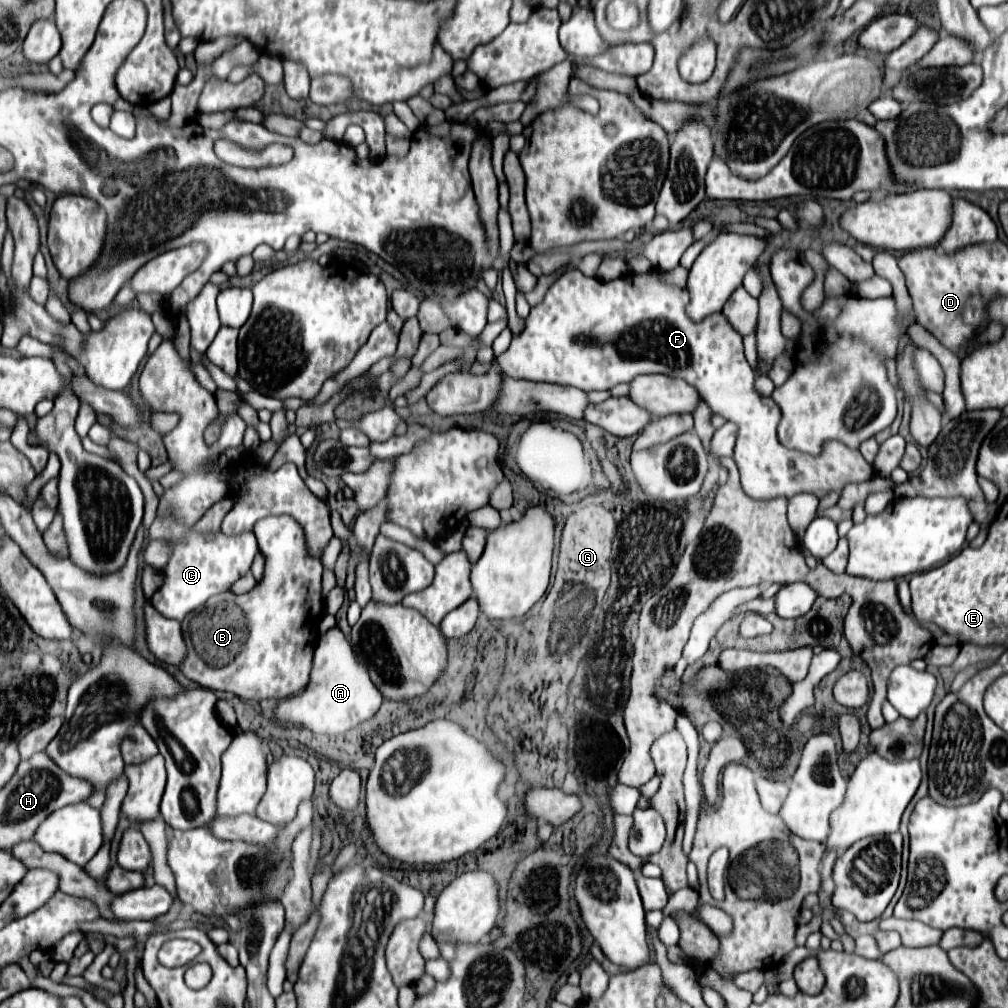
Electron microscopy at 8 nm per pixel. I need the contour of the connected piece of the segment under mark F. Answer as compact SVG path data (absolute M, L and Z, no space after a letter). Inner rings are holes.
M579 269L567 271L565 275L561 275L545 293L543 301L535 307L531 307L529 317L525 319L525 327L523 331L513 337L509 349L497 357L499 365L503 367L503 373L513 377L513 379L527 379L527 381L537 381L537 383L559 383L559 385L571 385L571 387L579 387L583 391L605 391L611 389L619 383L631 383L637 375L645 375L645 373L663 373L663 375L673 375L679 379L685 379L687 383L691 383L693 387L699 389L703 401L711 407L711 411L715 415L721 415L723 419L731 421L737 425L737 445L735 445L735 463L739 467L741 473L741 485L743 491L753 497L753 499L773 499L773 497L793 497L797 493L813 493L817 497L823 497L825 493L837 489L841 491L847 483L863 483L867 479L873 477L873 467L863 459L863 455L859 451L851 451L849 447L843 447L841 443L827 443L827 451L823 451L823 455L819 455L819 459L811 459L811 455L799 455L799 451L785 451L785 447L777 441L777 425L781 421L781 413L777 413L777 405L773 403L771 397L763 397L757 393L755 389L755 373L751 371L745 355L743 355L743 341L741 335L727 323L727 319L723 319L723 315L711 315L707 319L703 319L703 323L695 323L691 319L687 319L685 307L687 307L687 289L677 289L671 285L665 285L661 281L657 281L653 275L643 273L643 275L627 275L623 279L613 279L613 281L601 281L595 277L587 277L583 275Z

